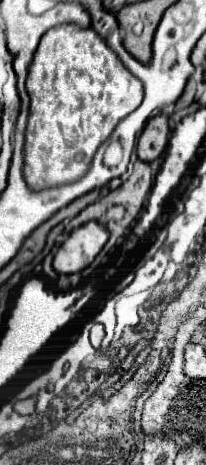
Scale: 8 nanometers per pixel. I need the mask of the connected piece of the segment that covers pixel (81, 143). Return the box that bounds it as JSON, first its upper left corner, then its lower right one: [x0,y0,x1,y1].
[23,25,143,191]

